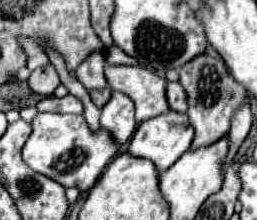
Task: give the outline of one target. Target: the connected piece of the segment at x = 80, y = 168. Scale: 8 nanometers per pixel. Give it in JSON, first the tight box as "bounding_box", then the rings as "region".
{"bounding_box":[22,113,118,193],"region":[[[38,113],[32,121],[32,133],[22,149],[24,163],[64,187],[76,187],[80,193],[94,187],[110,159],[116,155],[118,147],[112,137],[100,129],[92,133],[82,115],[62,115],[62,113]]]}

